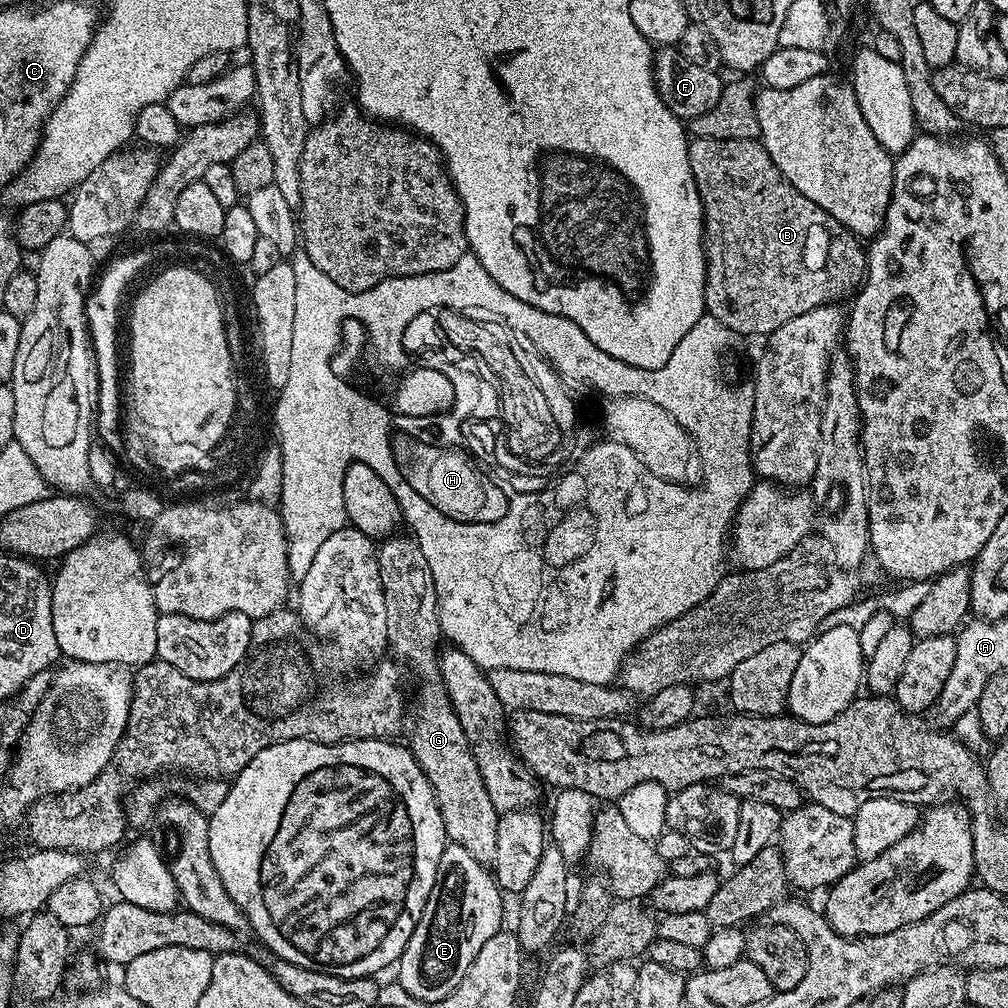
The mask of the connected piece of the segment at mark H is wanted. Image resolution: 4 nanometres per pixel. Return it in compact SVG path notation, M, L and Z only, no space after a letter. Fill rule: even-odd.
M398 438L396 440L396 454L398 454L400 462L408 464L406 474L410 478L410 482L428 500L432 500L438 508L442 508L444 512L450 512L452 516L478 522L478 514L486 510L486 504L498 502L500 492L497 492L495 486L486 484L485 478L477 475L475 468L472 468L460 452L436 451L434 448L420 450L415 446L406 445ZM412 454L414 454L414 468L412 468Z

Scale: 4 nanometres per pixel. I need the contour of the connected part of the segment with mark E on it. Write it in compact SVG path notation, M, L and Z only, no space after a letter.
M448 842L442 850L442 858L438 858L438 874L434 882L434 890L430 890L430 898L422 910L422 918L418 918L418 926L414 926L414 934L410 934L410 942L400 955L398 983L406 994L410 994L421 1005L429 1006L446 998L463 980L477 957L479 950L496 932L501 931L504 920L504 900L496 877L485 865L472 857L462 846Z

